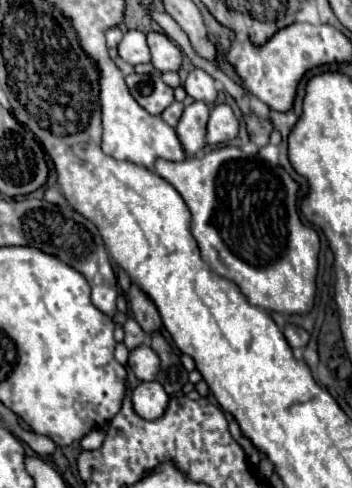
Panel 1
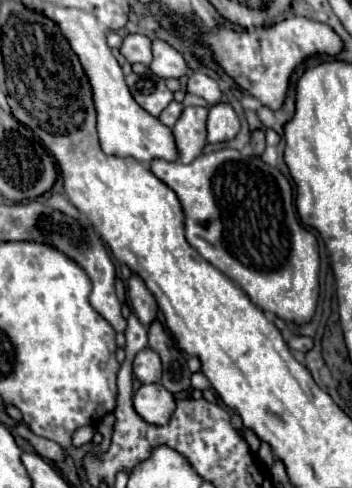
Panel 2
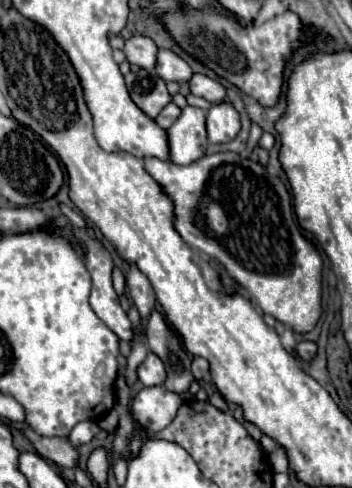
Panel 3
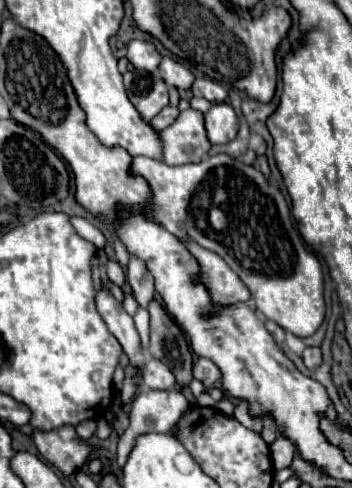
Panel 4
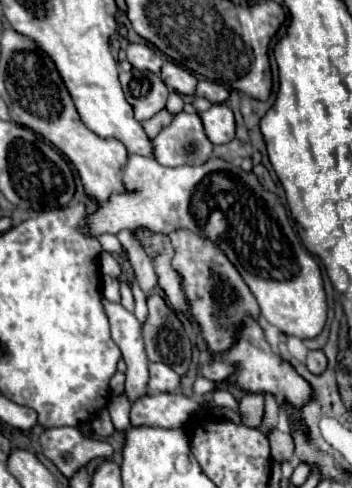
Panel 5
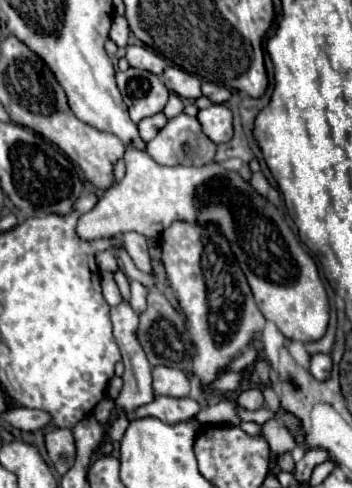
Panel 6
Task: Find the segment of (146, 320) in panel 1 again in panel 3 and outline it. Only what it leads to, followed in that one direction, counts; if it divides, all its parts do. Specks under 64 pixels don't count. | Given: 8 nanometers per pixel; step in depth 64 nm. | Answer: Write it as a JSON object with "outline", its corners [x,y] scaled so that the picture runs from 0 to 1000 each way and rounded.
{"outline":[[[375,545],[358,566],[358,586],[364,586],[381,627],[392,631],[398,648],[415,656],[426,648],[426,639],[443,631],[443,602],[432,598],[420,570],[386,545]]]}

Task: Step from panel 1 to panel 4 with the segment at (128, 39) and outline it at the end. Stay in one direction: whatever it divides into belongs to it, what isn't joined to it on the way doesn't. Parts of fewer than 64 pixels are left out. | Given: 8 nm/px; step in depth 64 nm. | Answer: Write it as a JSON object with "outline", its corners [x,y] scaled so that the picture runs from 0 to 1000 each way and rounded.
{"outline":[[[369,82],[358,90],[358,119],[369,123],[369,131],[392,143],[415,143],[415,148],[438,148],[455,131],[455,107],[443,102],[443,94],[432,86],[415,82]]]}

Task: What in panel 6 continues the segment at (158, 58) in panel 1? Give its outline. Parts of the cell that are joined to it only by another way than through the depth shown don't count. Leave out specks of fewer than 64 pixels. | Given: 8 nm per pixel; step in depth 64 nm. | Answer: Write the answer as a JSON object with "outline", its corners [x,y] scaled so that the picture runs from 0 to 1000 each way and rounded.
{"outline":[[[472,135],[466,152],[466,172],[483,189],[500,189],[511,201],[563,201],[574,197],[568,189],[568,164],[534,148],[523,148],[506,135]]]}

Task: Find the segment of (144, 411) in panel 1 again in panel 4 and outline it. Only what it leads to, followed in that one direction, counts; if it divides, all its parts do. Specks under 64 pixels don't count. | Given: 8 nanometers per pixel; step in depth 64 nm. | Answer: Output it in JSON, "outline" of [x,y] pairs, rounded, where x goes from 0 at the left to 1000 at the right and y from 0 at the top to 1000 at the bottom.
{"outline":[[[494,799],[398,803],[375,824],[369,873],[335,906],[335,939],[330,939],[335,963],[352,959],[392,893],[426,885],[443,889],[483,885],[483,877],[511,861],[511,852],[534,840],[534,832],[540,824],[511,803]]]}

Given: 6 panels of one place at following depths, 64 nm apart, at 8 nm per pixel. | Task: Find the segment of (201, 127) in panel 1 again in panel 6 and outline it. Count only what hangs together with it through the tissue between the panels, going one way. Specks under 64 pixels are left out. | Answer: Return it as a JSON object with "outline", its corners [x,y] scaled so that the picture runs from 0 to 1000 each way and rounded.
{"outline":[[[517,230],[420,291],[415,311],[460,340],[574,340],[608,328],[614,295],[602,287],[591,295],[563,242]]]}

